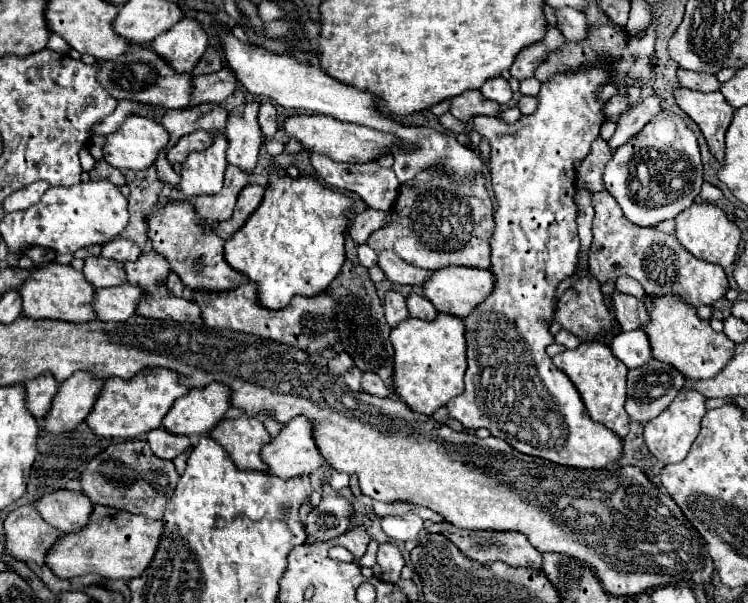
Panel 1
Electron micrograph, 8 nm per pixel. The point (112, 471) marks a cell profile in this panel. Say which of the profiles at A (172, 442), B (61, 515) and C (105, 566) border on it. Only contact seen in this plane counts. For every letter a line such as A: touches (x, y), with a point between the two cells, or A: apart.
A: touches (155, 453)
B: touches (88, 497)
C: touches (128, 511)

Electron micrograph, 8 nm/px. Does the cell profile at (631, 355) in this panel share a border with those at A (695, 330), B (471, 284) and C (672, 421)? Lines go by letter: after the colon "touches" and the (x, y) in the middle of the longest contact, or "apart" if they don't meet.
A: touches (649, 342)
B: apart
C: apart

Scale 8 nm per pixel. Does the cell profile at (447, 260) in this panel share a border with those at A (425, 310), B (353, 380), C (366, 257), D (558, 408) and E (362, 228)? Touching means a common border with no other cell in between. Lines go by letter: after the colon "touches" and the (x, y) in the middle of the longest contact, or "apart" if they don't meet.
A: apart
B: apart
C: touches (372, 247)
D: touches (491, 239)
E: touches (381, 227)

